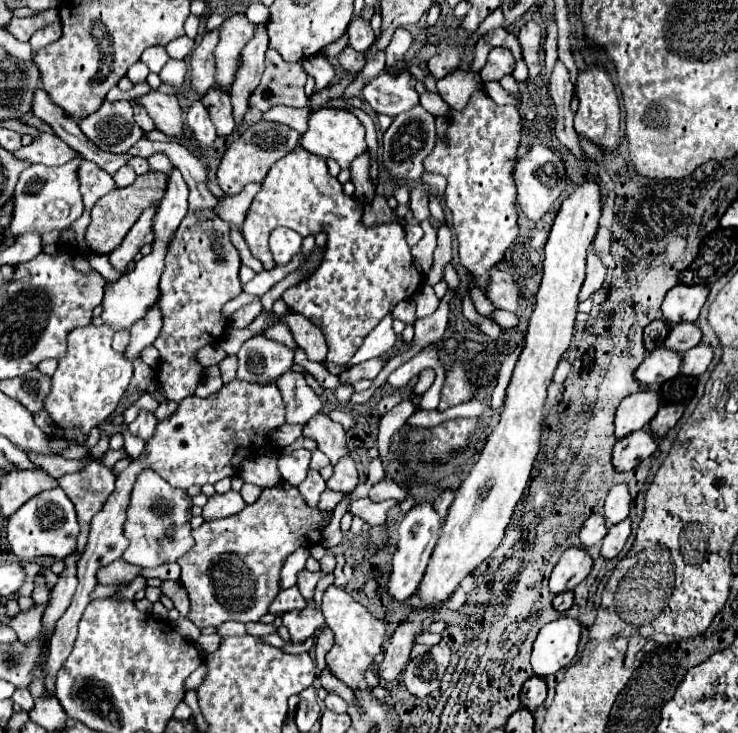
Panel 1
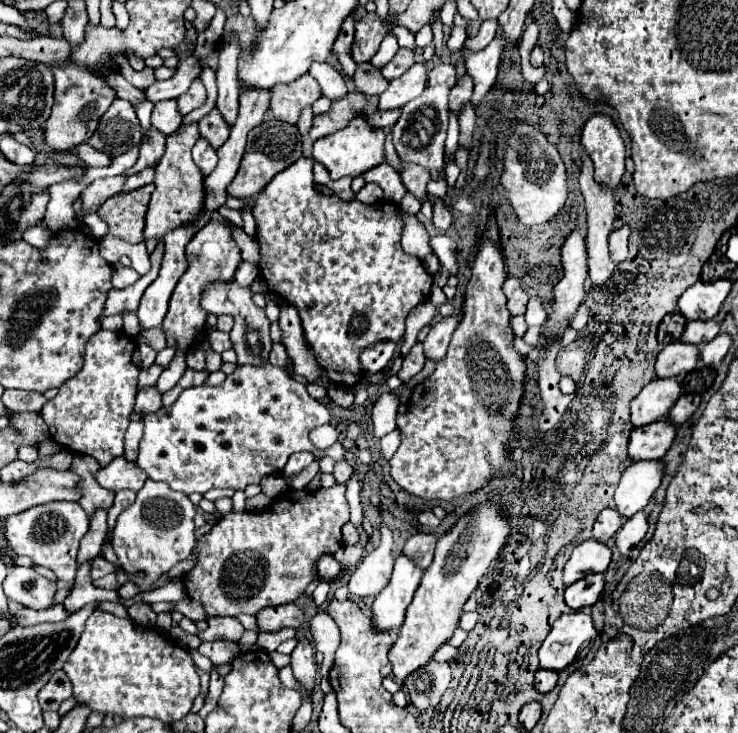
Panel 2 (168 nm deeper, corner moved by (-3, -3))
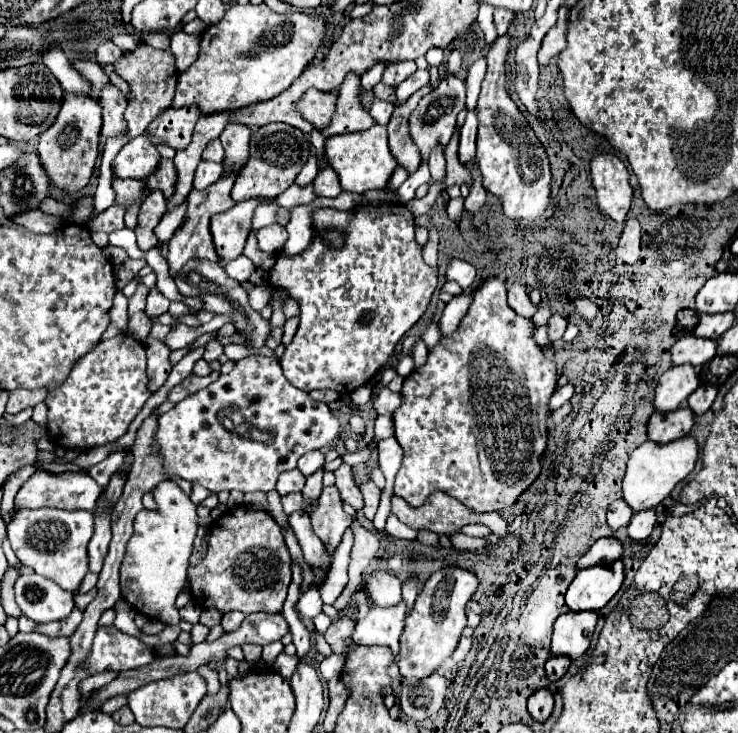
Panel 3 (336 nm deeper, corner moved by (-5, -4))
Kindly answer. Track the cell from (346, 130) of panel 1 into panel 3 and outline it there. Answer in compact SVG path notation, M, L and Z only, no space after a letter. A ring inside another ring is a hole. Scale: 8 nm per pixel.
M374 125L362 133L346 133L346 135L328 137L326 155L328 155L330 167L334 167L334 171L340 175L342 189L358 193L358 195L370 189L386 189L388 179L398 165L388 149L388 135L386 135L384 125Z

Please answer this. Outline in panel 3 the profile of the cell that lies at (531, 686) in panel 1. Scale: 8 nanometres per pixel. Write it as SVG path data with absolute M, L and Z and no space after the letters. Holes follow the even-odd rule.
M552 655L548 661L546 661L546 675L550 681L558 681L566 671L568 671L568 665L570 665L570 657L566 655Z

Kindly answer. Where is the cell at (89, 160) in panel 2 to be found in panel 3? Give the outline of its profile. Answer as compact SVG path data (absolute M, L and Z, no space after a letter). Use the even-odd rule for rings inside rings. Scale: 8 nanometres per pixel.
M140 135L130 139L122 147L122 151L114 159L114 173L120 179L140 179L146 181L160 165L160 153L152 143L148 143L148 135Z

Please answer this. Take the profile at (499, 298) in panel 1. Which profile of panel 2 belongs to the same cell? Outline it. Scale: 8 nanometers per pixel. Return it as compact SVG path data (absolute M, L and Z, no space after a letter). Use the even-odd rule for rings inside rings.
M508 278L502 288L504 288L504 294L508 298L508 310L510 310L510 314L512 316L524 314L526 312L526 304L528 304L528 296L522 290L520 280L518 278Z

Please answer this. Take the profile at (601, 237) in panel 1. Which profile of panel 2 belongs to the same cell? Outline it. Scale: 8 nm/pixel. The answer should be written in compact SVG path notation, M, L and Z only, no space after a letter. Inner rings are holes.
M618 228L610 234L608 242L610 242L610 258L614 262L622 262L626 256L628 256L628 234L630 234L630 228Z

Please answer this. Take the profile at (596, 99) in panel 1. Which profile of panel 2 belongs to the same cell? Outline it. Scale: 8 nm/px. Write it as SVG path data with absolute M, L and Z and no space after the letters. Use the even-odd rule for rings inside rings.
M592 114L582 128L580 140L594 162L594 178L608 188L616 188L624 174L626 146L612 116Z

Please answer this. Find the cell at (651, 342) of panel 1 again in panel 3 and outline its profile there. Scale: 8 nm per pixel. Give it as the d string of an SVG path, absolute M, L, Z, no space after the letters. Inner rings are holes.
M682 309L678 313L678 323L674 327L674 335L676 337L684 337L684 335L692 333L694 327L698 325L698 319L700 319L698 311L694 311L694 309Z

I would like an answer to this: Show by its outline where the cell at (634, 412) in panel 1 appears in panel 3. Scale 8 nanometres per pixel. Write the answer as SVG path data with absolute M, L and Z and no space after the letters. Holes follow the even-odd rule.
M690 363L674 365L670 367L656 385L656 397L654 397L654 409L656 411L674 411L682 407L690 393L694 393L700 385L698 373Z

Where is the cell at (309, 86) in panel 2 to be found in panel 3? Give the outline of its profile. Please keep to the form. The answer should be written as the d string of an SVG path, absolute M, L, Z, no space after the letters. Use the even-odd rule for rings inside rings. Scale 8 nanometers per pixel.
M312 89L304 93L304 99L300 99L300 113L318 131L330 125L334 111L336 111L336 95L328 95L328 93Z

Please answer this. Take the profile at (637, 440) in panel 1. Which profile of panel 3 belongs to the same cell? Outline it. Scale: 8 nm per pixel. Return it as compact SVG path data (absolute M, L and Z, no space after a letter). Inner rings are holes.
M680 407L668 413L654 413L648 423L648 437L656 443L668 443L690 433L694 425L694 413L690 407Z

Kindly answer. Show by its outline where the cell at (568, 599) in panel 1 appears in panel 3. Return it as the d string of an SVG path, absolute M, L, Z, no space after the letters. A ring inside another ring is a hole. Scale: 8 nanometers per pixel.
M616 559L614 563L604 563L604 565L592 565L586 569L580 569L574 581L570 583L566 591L566 605L572 611L598 611L602 609L622 587L624 583L624 563L622 559Z

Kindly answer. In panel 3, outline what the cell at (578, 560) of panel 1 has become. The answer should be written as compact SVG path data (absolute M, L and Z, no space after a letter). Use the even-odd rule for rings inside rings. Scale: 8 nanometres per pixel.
M604 537L604 539L598 539L588 549L588 553L580 559L578 569L592 567L592 565L598 565L598 563L612 563L612 561L616 561L620 557L622 557L622 543L618 539L614 539L614 537Z

